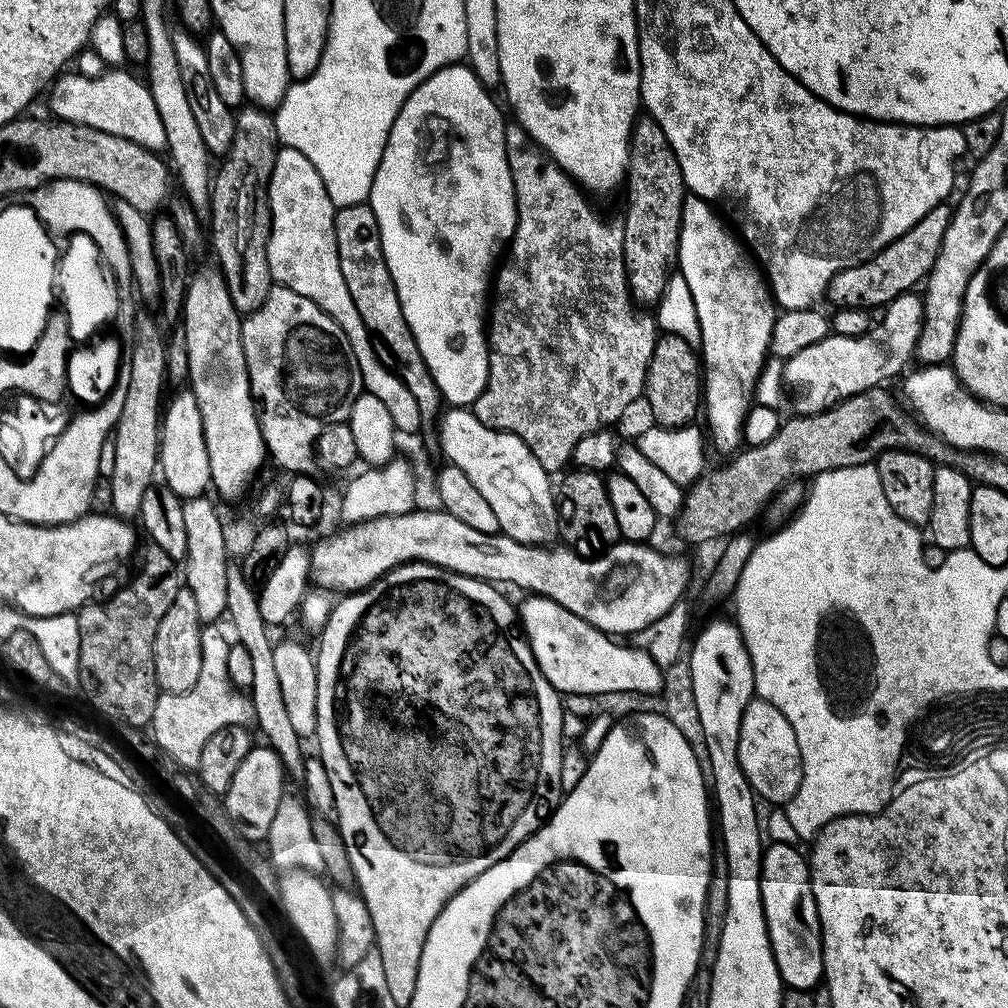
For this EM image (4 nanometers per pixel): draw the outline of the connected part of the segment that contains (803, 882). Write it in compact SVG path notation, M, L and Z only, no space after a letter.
M772 844L769 848L767 845L760 858L760 889L770 946L781 981L792 990L815 989L824 974L824 948L820 944L820 919L805 853L792 844Z

